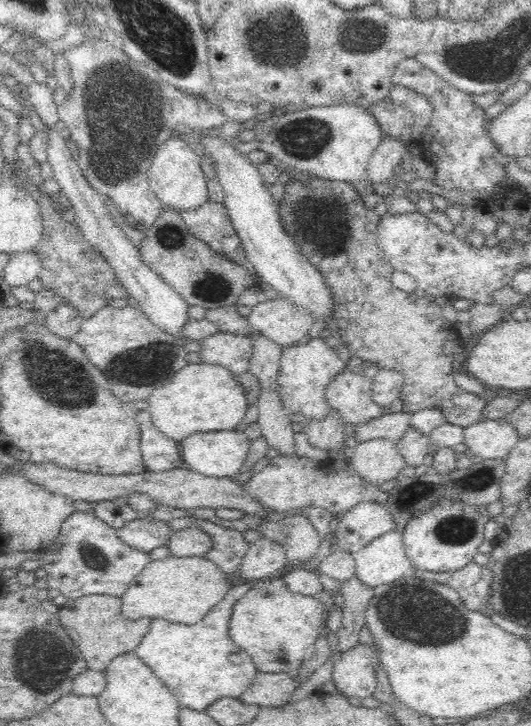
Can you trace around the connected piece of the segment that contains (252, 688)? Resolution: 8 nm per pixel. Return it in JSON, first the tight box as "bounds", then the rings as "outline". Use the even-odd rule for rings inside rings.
{"bounds":[239,671,298,710],"outline":[[[258,671],[252,684],[239,696],[239,699],[243,703],[259,706],[263,710],[278,708],[288,703],[297,686],[298,682],[295,681],[293,674]]]}

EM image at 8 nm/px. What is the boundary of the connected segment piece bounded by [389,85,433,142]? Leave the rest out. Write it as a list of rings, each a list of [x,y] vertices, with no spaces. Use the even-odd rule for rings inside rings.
[[[398,85],[392,86],[389,99],[398,105],[407,107],[413,114],[415,124],[411,138],[417,142],[428,128],[433,115],[433,106],[425,96]]]

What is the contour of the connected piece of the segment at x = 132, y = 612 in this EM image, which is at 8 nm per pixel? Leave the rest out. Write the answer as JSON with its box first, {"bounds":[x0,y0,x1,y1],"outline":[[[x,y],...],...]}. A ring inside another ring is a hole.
{"bounds":[121,557,231,624],"outline":[[[167,557],[150,561],[121,596],[122,614],[132,621],[138,618],[164,618],[168,622],[194,624],[201,621],[230,590],[231,580],[210,559]]]}

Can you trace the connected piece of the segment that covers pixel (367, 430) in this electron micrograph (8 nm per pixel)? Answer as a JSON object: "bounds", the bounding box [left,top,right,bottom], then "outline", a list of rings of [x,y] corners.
{"bounds":[354,412,412,443],"outline":[[[407,412],[390,413],[356,425],[354,428],[354,443],[370,439],[388,439],[397,443],[408,430],[412,414]]]}

